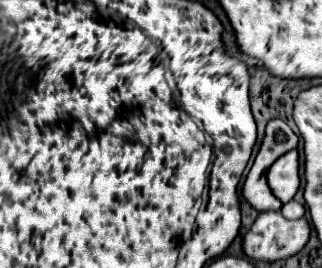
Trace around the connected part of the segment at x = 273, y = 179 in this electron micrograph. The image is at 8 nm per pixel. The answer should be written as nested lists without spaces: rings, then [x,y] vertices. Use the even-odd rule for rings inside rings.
[[[296,150],[286,152],[270,166],[268,184],[278,200],[288,202],[294,198],[300,188],[300,162]]]

